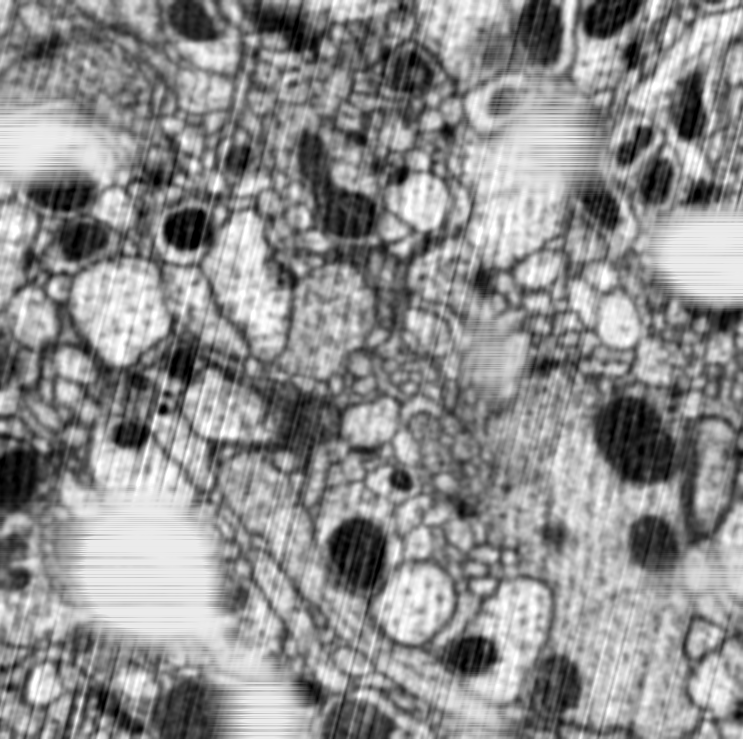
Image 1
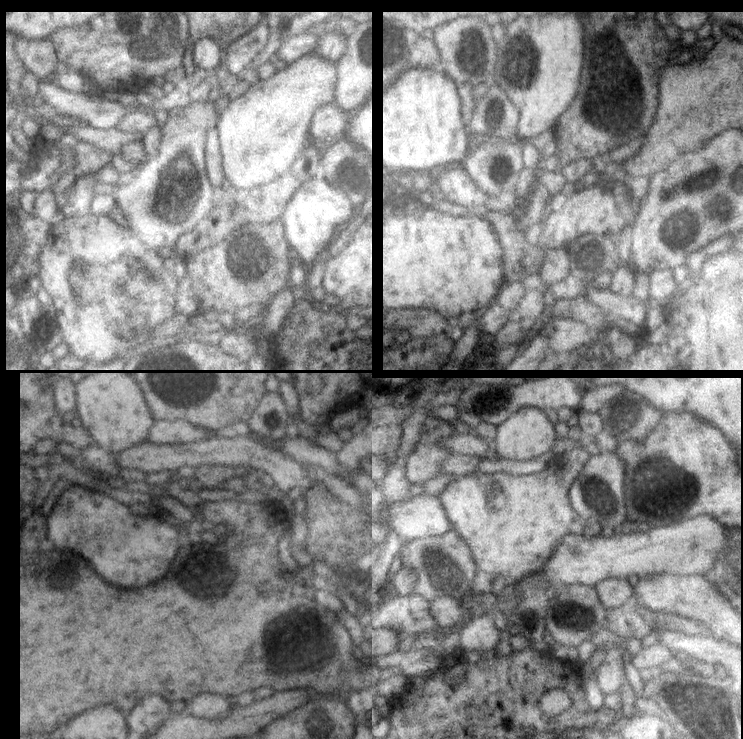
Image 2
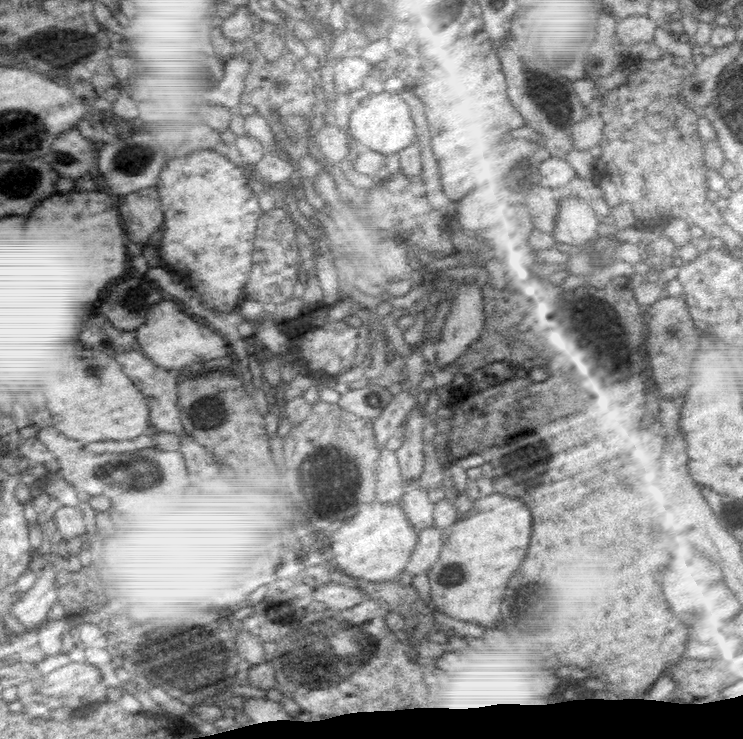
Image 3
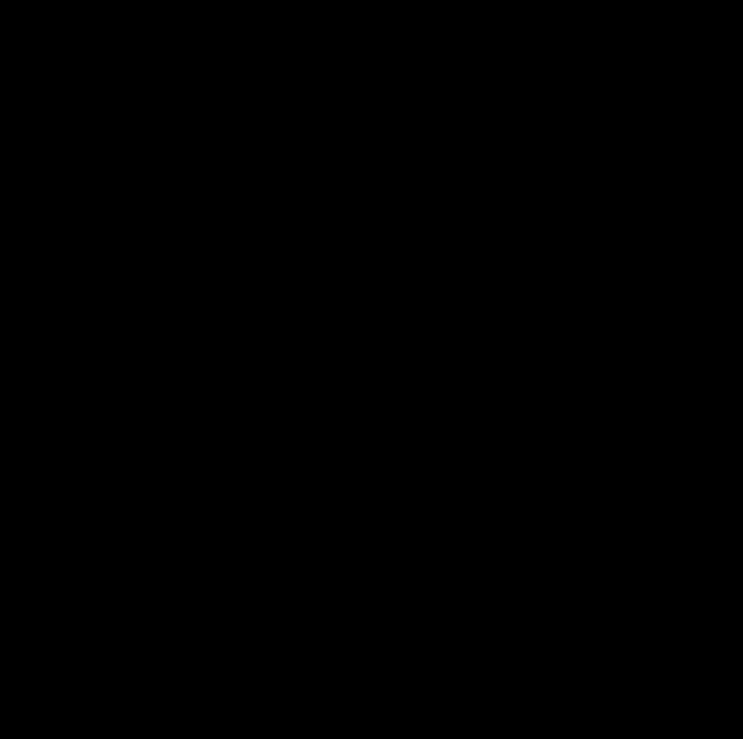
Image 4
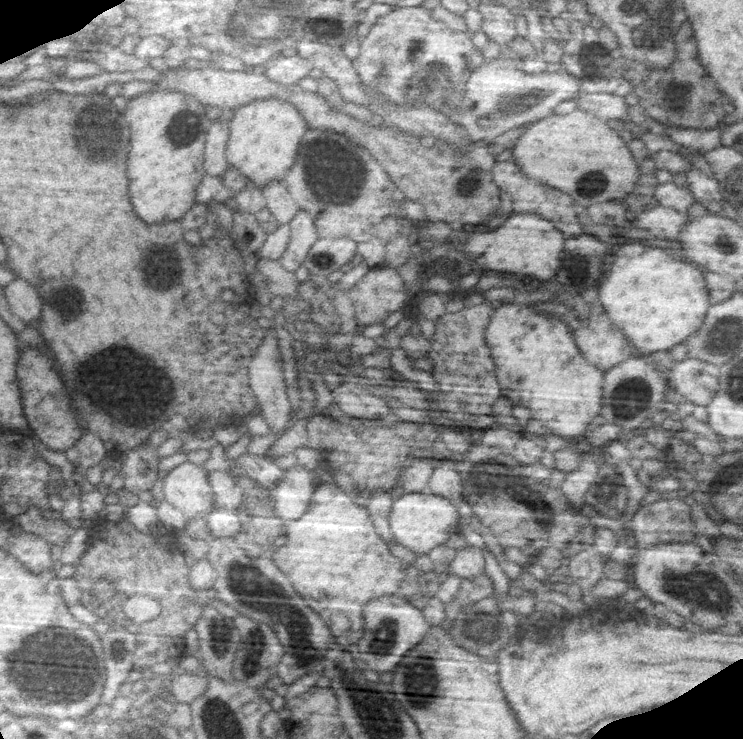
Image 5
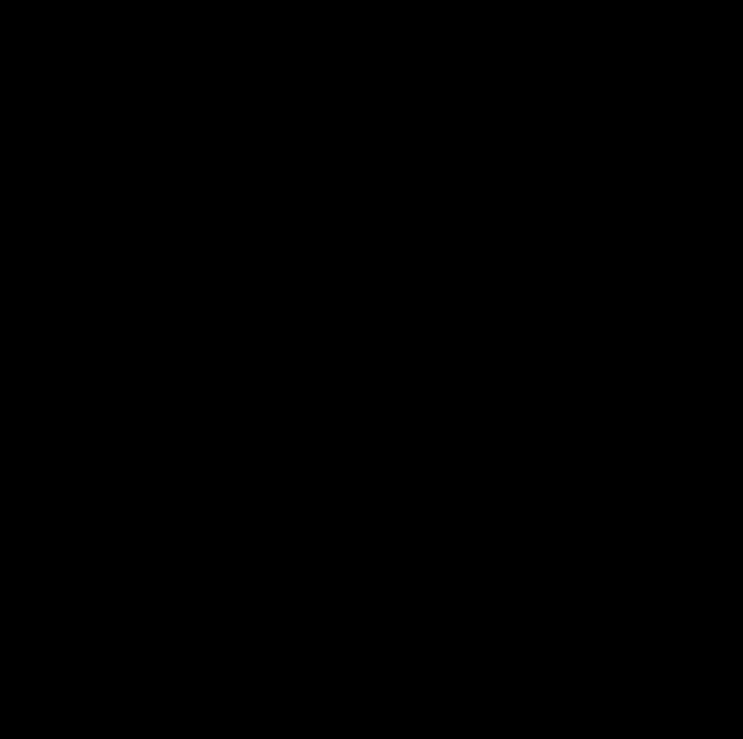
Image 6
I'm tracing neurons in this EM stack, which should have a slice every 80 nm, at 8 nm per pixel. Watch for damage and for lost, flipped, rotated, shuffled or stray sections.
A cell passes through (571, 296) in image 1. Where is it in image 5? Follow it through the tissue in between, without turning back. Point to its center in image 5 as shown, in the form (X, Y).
(228, 495)

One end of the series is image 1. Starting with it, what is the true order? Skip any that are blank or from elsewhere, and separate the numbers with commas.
1, 5, 3, 2

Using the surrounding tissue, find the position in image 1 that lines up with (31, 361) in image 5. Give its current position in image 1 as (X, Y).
(713, 510)

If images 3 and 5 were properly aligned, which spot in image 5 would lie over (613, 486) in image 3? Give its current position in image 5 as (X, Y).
(66, 270)

